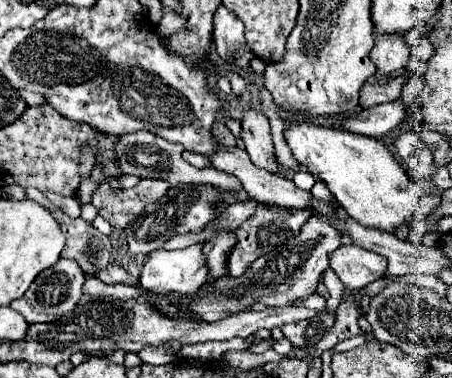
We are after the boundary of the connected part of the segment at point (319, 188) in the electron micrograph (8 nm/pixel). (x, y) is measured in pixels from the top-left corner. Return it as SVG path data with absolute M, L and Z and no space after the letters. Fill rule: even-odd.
M316 181L316 183L314 183L314 187L310 189L310 193L312 193L312 195L316 195L318 199L322 199L322 201L326 201L326 199L334 201L334 195L330 193L330 189L326 187L326 183L324 183L324 181Z

